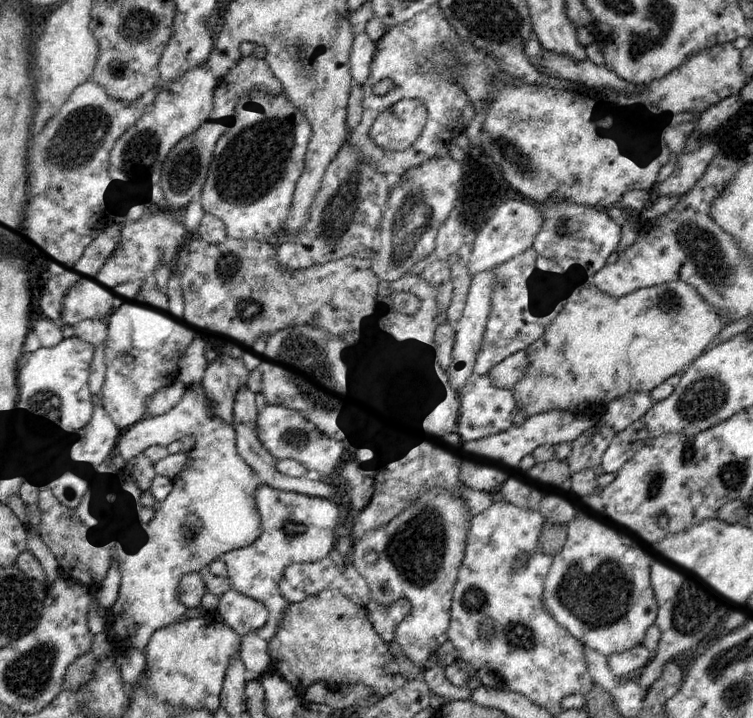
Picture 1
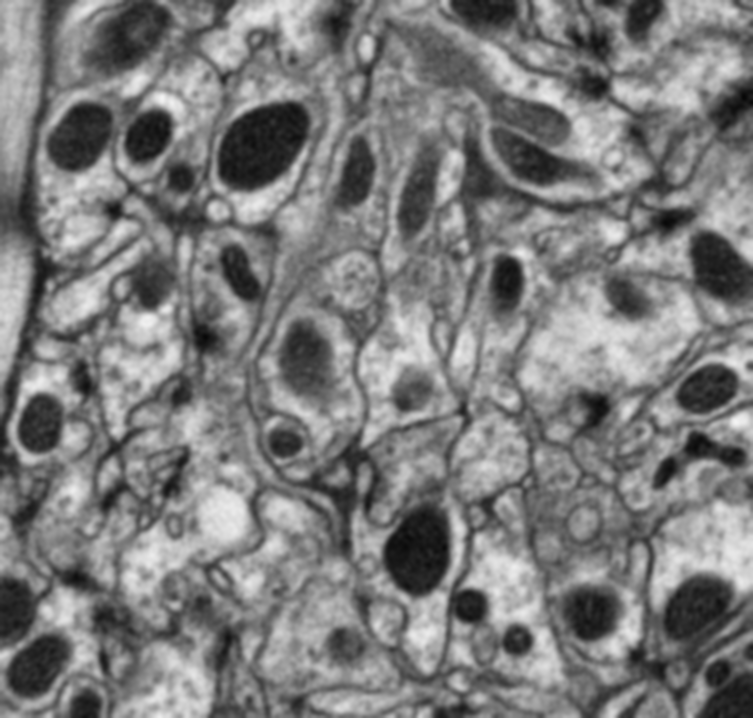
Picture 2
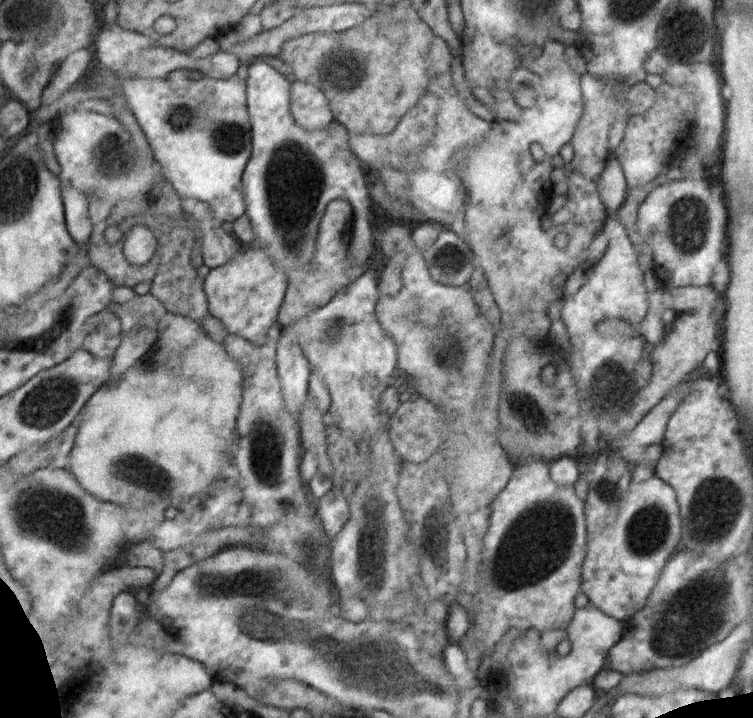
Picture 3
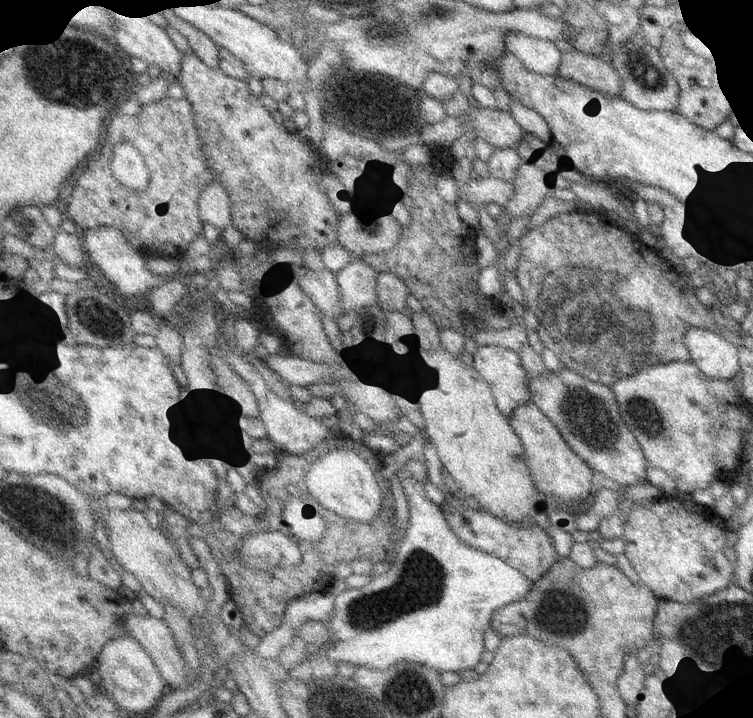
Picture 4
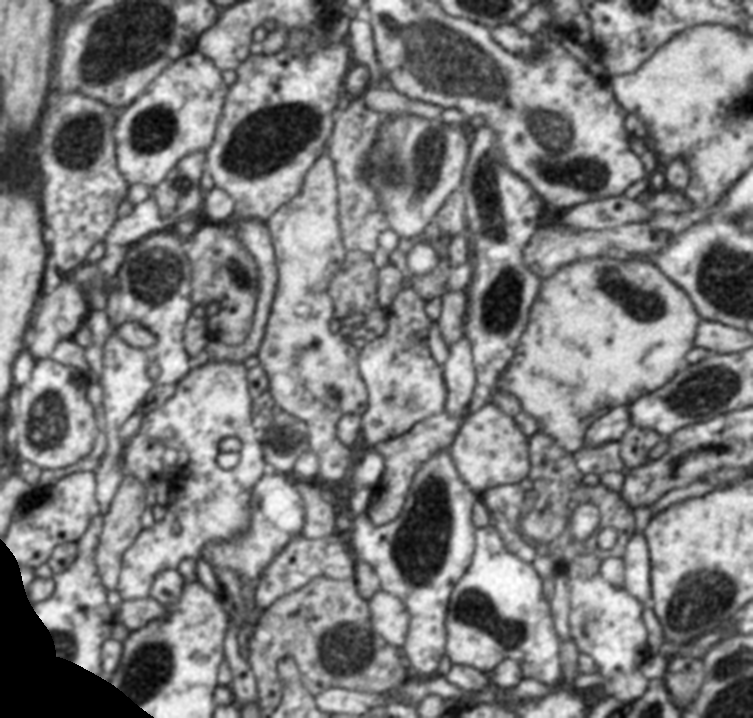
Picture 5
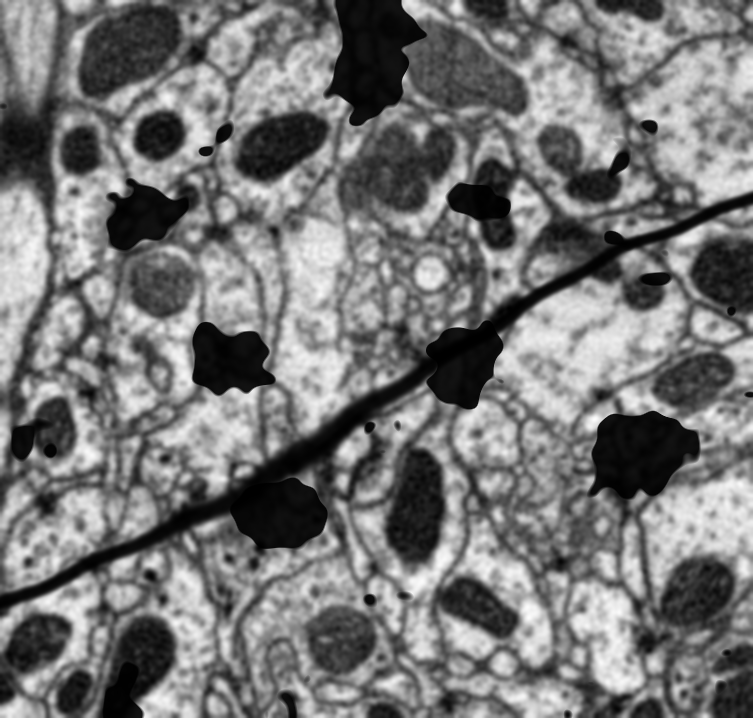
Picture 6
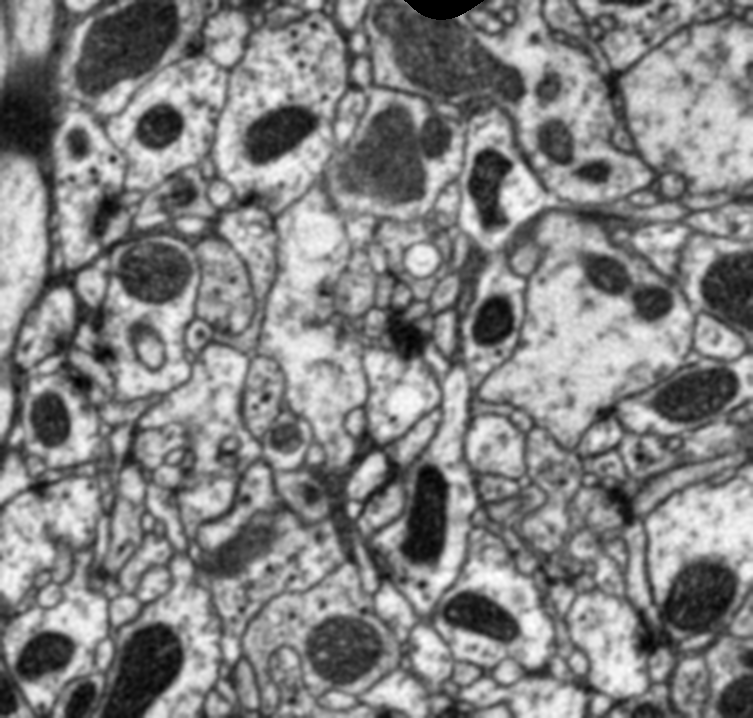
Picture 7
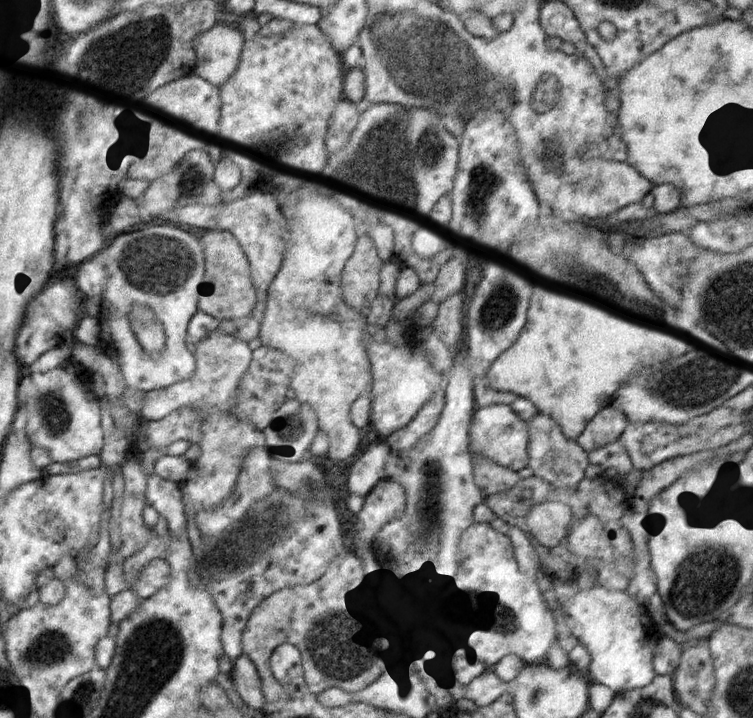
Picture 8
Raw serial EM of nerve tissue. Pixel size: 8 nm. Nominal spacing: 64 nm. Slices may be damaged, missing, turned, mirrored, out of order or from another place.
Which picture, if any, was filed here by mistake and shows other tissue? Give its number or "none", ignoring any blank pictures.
4

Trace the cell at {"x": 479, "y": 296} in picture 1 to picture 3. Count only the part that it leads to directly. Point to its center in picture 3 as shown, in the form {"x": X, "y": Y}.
{"x": 293, "y": 368}

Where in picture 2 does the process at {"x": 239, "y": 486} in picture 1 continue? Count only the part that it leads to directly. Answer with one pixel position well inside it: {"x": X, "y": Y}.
{"x": 214, "y": 498}

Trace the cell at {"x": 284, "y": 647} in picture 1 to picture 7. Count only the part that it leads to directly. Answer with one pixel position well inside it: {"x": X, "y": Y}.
{"x": 343, "y": 646}

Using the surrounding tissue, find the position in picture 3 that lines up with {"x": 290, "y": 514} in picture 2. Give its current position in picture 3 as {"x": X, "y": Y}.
{"x": 427, "y": 189}

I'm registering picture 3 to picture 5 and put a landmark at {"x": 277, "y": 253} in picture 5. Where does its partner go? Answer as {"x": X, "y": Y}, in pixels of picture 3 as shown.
{"x": 497, "y": 441}

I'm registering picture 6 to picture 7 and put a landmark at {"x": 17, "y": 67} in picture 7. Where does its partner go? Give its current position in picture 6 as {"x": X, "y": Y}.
{"x": 19, "y": 71}

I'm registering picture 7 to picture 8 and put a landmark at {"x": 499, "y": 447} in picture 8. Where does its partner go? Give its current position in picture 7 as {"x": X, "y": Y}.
{"x": 496, "y": 456}

